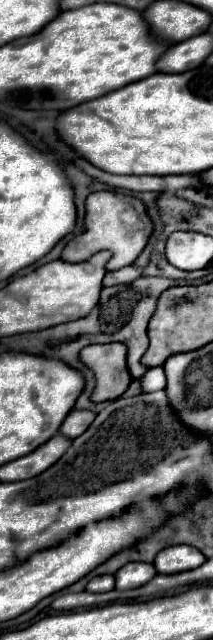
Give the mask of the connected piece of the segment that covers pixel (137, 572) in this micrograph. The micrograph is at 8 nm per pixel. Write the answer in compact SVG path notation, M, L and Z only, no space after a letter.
M126 563L118 573L116 573L116 589L132 589L140 587L140 583L148 583L156 575L154 565L150 563Z

